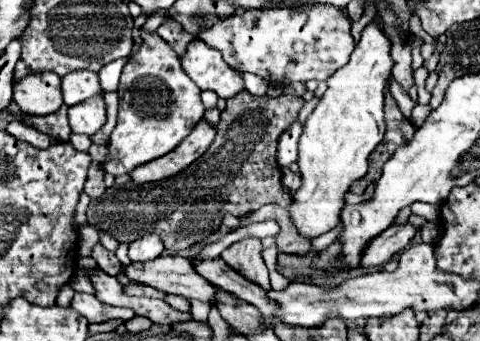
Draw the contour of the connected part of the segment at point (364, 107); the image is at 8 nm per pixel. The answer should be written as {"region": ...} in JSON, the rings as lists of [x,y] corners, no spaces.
{"region":[[[373,21],[363,29],[349,63],[327,79],[327,91],[307,117],[299,139],[297,165],[303,185],[295,191],[295,205],[289,211],[301,235],[317,237],[331,231],[339,221],[345,191],[355,179],[367,173],[367,159],[385,135],[383,101],[389,79],[393,77],[391,69],[391,41],[383,33],[381,21]]]}

